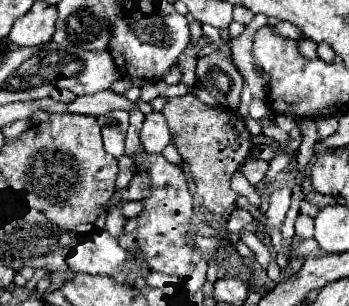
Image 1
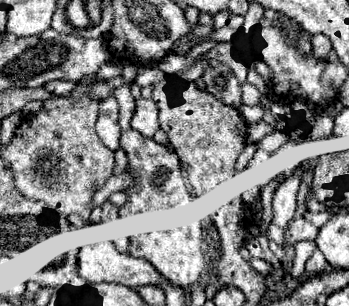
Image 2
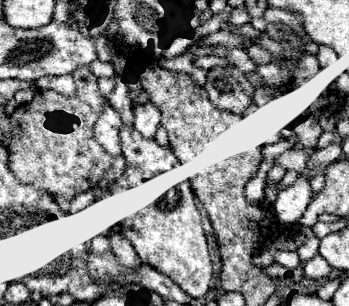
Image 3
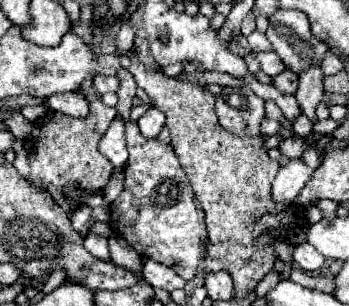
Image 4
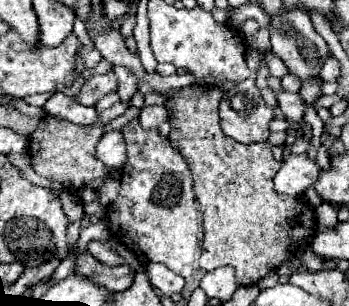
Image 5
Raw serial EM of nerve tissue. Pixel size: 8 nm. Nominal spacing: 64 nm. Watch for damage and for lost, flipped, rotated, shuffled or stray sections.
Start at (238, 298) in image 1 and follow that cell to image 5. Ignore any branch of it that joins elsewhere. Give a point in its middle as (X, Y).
(221, 283)

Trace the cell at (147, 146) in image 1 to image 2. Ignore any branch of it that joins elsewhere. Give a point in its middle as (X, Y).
(146, 121)

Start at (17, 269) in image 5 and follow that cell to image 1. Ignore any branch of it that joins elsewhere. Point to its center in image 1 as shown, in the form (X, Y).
(3, 277)

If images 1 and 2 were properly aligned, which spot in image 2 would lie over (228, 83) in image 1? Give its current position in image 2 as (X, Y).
(223, 73)

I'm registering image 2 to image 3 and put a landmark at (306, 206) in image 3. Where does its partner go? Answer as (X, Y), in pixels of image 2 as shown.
(300, 197)

